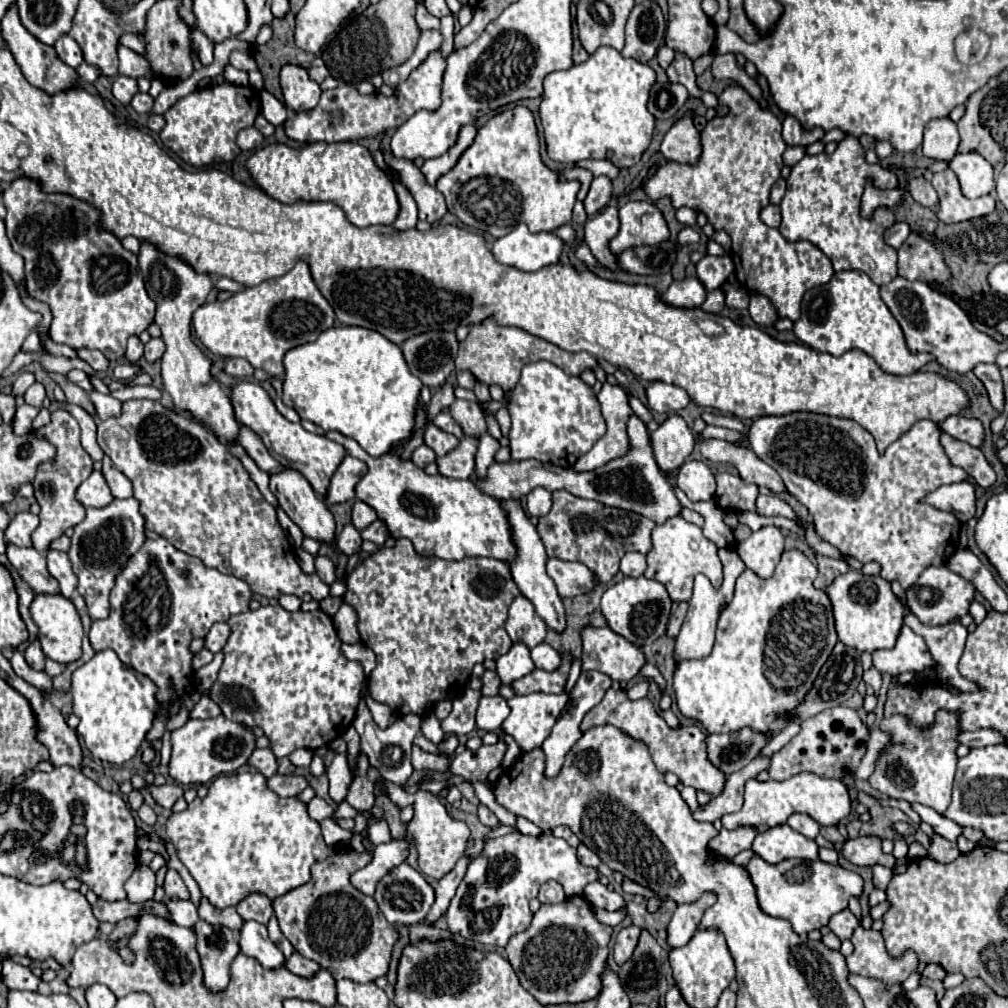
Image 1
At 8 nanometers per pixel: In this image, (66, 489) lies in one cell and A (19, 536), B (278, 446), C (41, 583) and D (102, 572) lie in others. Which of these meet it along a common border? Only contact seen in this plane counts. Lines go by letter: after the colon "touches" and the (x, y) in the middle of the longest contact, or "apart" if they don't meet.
A: touches (34, 531)
B: apart
C: touches (37, 549)
D: touches (83, 518)

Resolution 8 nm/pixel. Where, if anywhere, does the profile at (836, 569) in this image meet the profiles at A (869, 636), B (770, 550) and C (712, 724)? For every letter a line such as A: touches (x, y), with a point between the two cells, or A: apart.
A: touches (835, 578)
B: apart
C: touches (816, 577)

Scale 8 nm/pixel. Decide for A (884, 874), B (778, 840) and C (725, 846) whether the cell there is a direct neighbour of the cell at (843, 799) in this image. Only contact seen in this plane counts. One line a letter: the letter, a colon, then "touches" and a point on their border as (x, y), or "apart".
A: apart
B: touches (775, 826)
C: touches (743, 825)

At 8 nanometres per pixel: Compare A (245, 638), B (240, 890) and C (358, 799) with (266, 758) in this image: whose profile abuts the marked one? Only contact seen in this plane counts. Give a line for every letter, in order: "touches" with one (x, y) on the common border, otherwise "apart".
A: touches (273, 752)
B: touches (261, 773)
C: apart

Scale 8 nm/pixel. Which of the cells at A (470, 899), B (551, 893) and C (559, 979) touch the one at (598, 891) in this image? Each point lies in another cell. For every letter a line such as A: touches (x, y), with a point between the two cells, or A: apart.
A: touches (587, 884)
B: apart
C: touches (588, 900)

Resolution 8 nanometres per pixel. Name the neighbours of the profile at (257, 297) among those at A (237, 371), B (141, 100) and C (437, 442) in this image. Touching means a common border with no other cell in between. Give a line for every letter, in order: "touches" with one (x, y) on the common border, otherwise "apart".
A: touches (245, 359)
B: apart
C: apart

